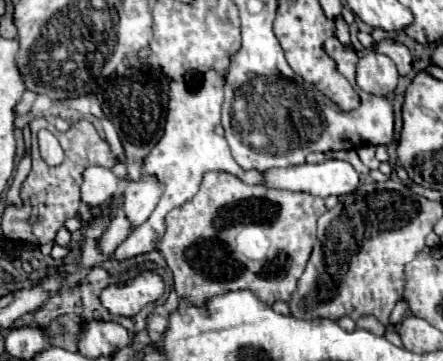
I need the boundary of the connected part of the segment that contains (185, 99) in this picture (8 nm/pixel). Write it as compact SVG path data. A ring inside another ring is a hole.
M208 69L202 73L196 81L172 81L170 83L170 101L168 101L168 117L162 139L154 145L150 155L144 159L142 173L156 177L164 185L164 193L152 211L150 219L140 225L126 241L122 241L116 251L112 253L112 259L124 261L132 259L142 253L150 253L158 249L158 241L164 235L164 217L174 207L180 207L188 199L192 199L198 193L200 181L204 173L208 171L224 171L240 177L244 183L258 185L264 183L262 173L258 171L244 171L240 165L232 159L230 147L222 135L216 135L216 125L220 123L220 107L224 99L224 77L220 77L214 69Z

